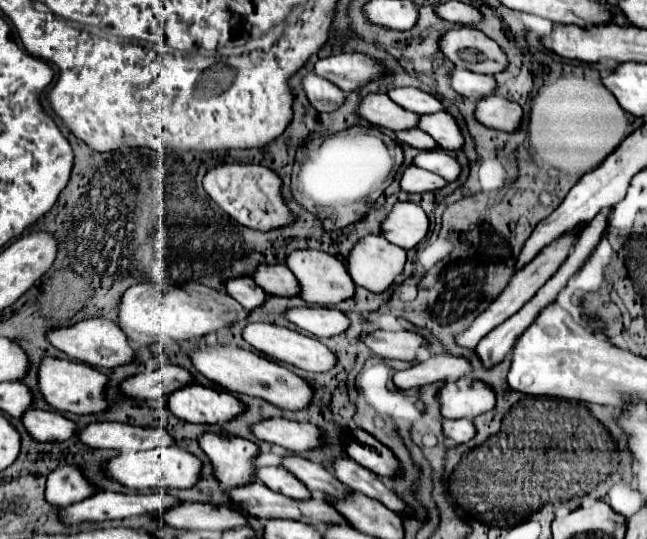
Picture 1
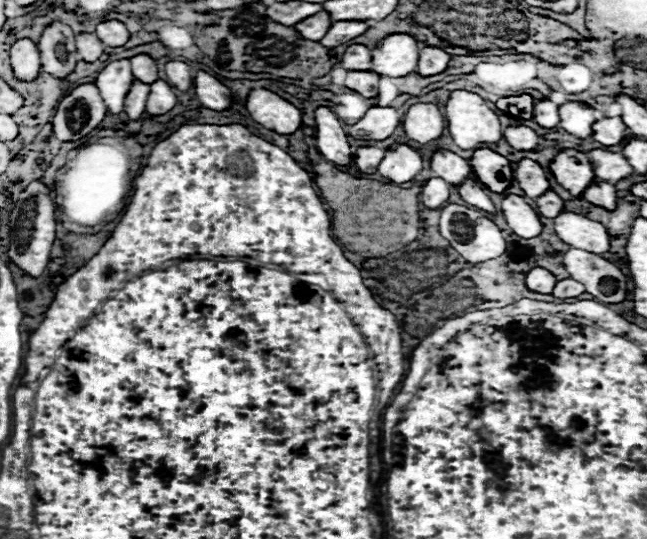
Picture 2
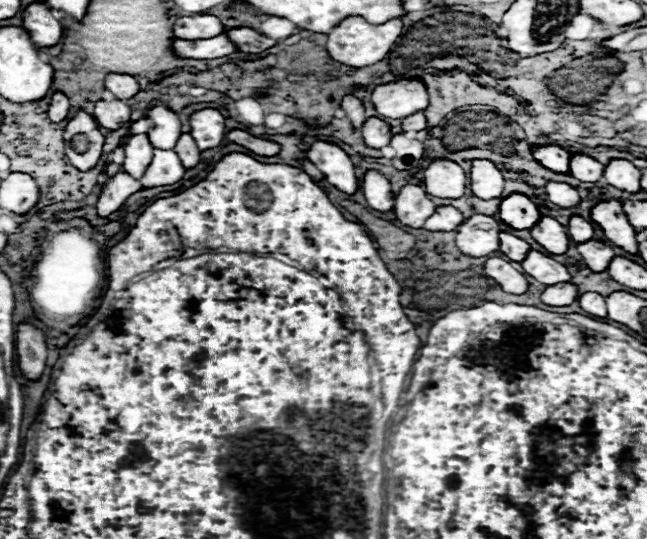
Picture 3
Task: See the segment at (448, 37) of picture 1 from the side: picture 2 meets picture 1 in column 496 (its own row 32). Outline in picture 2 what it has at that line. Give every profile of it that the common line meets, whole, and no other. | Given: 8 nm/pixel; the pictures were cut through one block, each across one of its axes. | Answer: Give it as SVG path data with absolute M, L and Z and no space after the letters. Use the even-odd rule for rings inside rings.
M56 22L48 26L38 42L38 48L42 68L48 74L52 74L54 78L64 78L74 72L78 64L78 54L74 46L74 32L66 24Z

